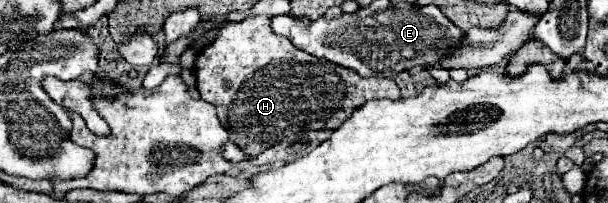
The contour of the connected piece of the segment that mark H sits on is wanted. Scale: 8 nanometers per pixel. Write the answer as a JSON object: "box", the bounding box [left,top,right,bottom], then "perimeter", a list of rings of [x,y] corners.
{"box":[197,16,401,156],"perimeter":[[[267,16],[227,22],[219,36],[197,54],[197,90],[217,108],[219,122],[245,156],[257,156],[283,138],[309,130],[335,130],[351,112],[375,98],[401,98],[389,78],[361,78],[349,68],[331,64],[295,48],[271,30]]]}

